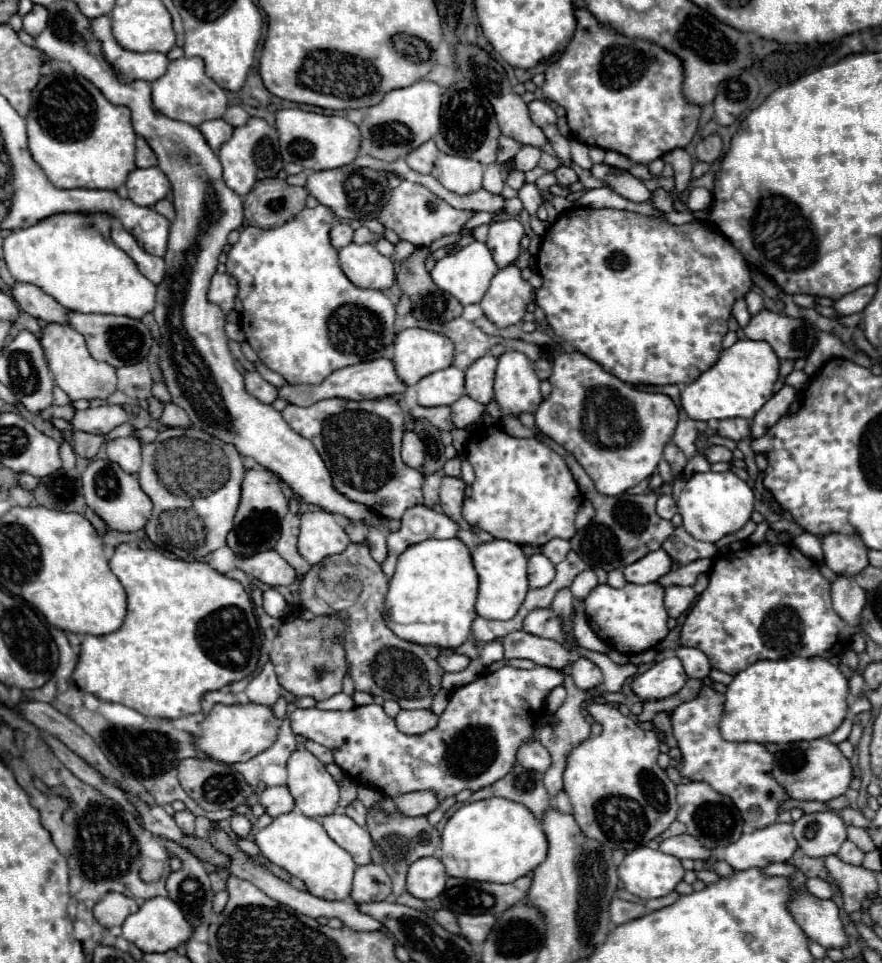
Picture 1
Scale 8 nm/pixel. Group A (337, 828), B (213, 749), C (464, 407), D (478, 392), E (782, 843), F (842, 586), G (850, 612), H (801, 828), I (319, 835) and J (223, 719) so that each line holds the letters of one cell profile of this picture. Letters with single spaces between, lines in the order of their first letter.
A
B J
C
D
E
F G
H
I

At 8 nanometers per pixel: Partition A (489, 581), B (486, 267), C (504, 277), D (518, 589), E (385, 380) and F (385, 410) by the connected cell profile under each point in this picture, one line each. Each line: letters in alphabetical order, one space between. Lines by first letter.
A D
B
C
E
F

